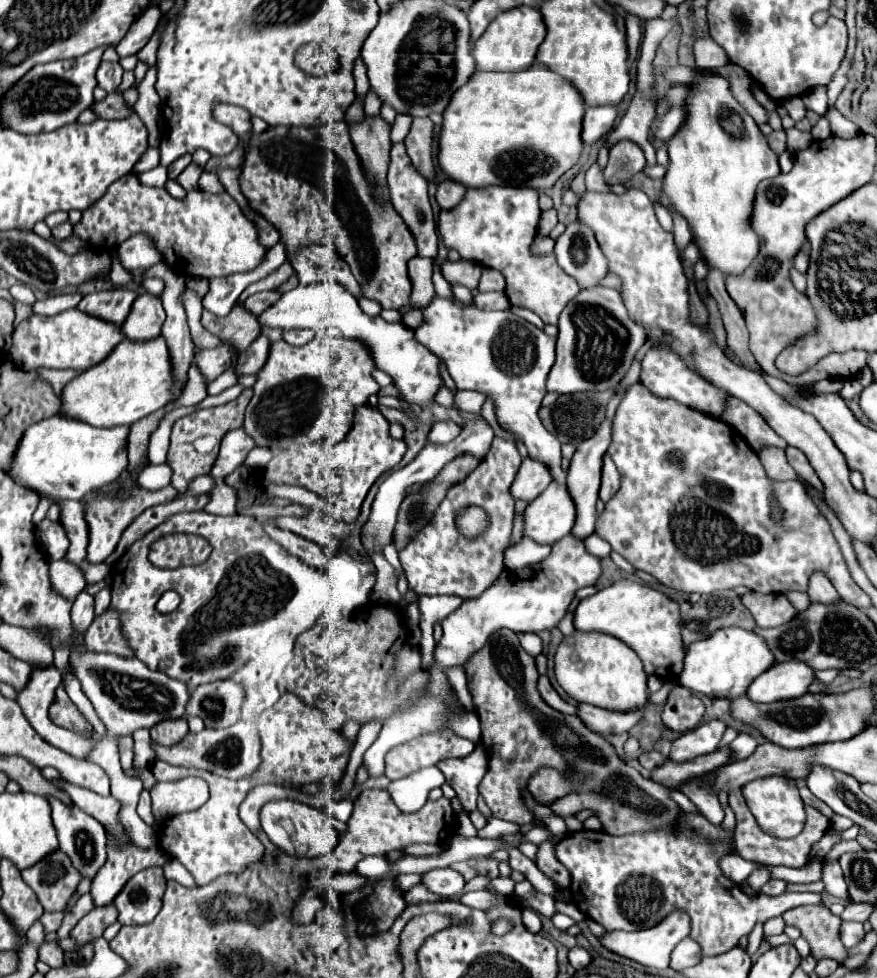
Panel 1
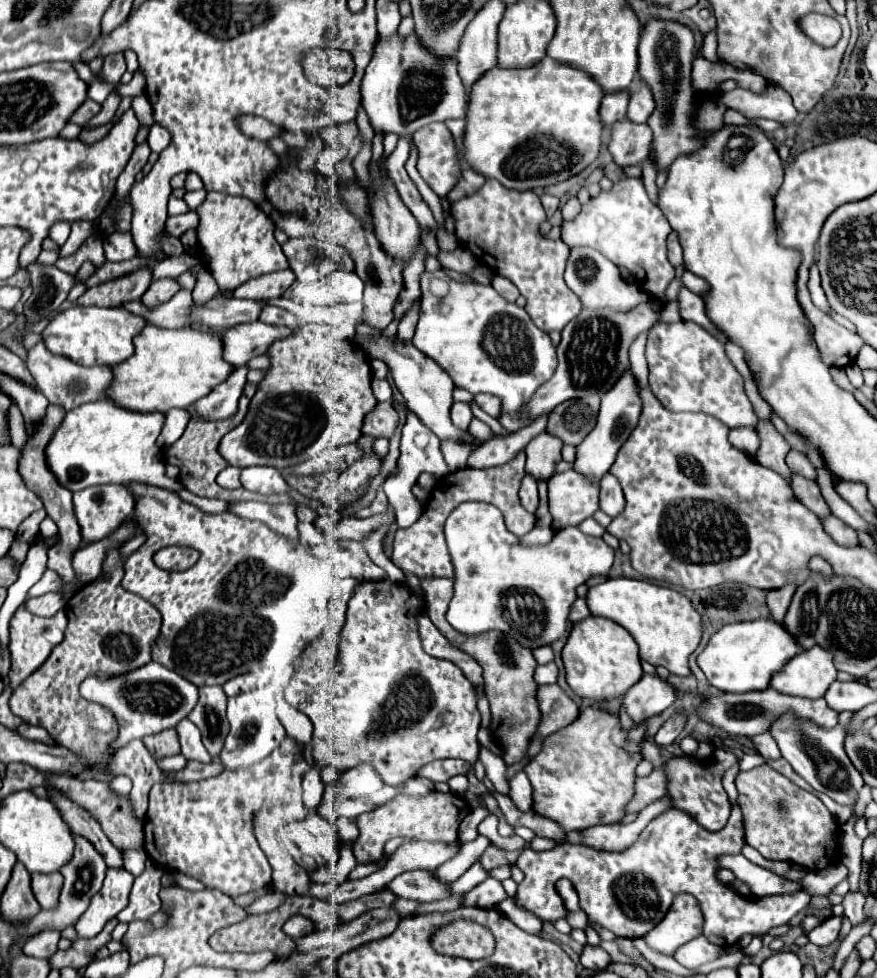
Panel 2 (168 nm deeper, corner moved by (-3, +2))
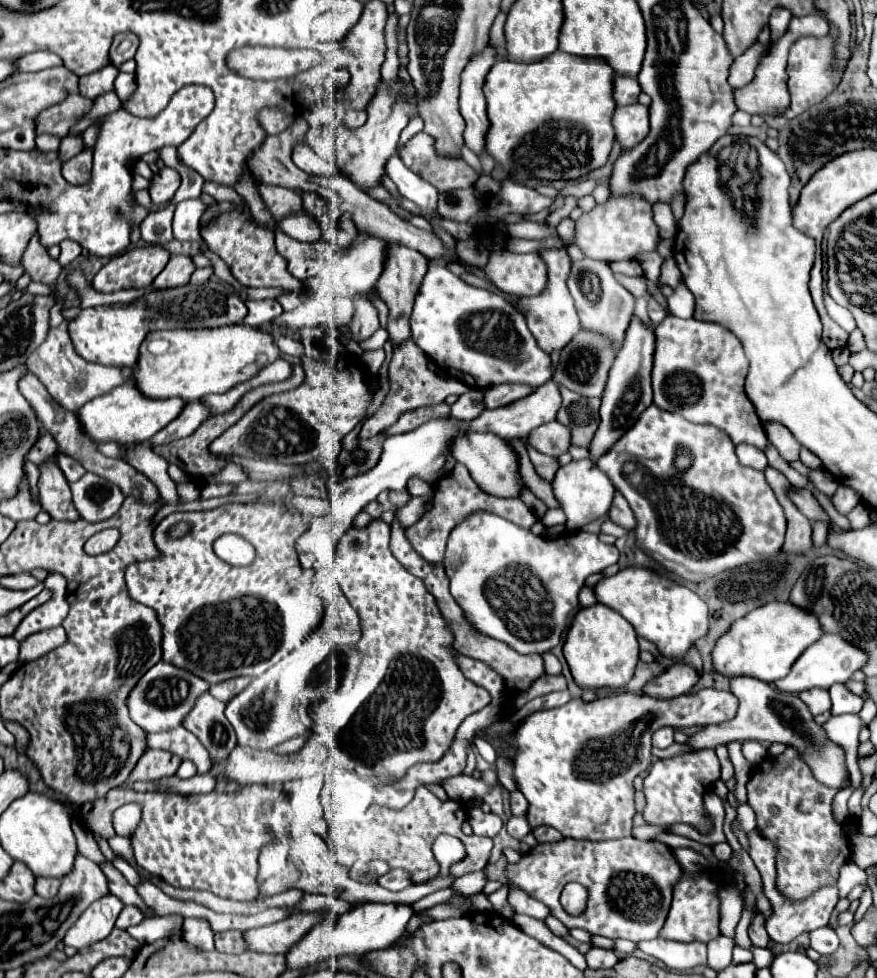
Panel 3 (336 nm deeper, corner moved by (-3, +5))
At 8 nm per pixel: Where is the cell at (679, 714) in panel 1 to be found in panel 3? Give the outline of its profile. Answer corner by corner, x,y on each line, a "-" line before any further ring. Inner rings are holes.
663,726
653,734
653,746
657,748
667,748
673,744
673,728
671,726

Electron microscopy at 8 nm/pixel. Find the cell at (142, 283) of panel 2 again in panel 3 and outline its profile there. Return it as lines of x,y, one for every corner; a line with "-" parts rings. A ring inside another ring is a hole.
145,246
123,252
105,264
93,278
97,292
117,292
127,288
147,288
165,268
169,252
161,246

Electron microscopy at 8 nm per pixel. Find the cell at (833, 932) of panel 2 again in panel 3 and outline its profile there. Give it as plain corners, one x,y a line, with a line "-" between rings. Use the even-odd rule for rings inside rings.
831,926
817,928
809,936
811,936
811,948
817,950
819,954
833,954
839,946
839,938

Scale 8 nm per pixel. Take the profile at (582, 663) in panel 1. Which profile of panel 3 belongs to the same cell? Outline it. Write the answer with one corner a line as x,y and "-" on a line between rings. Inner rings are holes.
595,604
581,608
575,614
563,644
563,654
573,680
581,688
619,688
627,686
635,674
635,666
639,662
639,644
633,626
621,618
621,614
603,604

